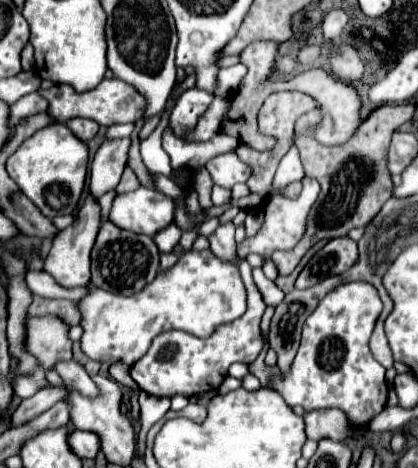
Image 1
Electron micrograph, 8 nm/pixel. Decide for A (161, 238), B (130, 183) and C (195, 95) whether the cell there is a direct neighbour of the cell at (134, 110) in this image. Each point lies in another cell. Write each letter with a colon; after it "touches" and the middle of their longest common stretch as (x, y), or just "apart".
A: apart
B: apart
C: apart

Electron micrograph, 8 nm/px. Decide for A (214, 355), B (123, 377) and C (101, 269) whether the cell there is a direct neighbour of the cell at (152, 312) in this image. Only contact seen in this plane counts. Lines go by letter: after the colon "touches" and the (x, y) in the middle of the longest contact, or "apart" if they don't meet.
A: touches (218, 325)
B: touches (117, 362)
C: touches (123, 294)

